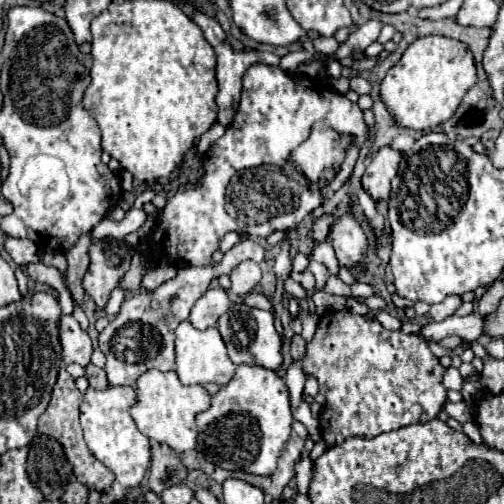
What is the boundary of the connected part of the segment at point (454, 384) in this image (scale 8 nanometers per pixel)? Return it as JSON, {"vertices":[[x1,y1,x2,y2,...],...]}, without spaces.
{"vertices":[[448,368,446,374,444,374,444,386,450,388,450,390,460,390,462,388,462,382,464,378,460,376,458,368]]}

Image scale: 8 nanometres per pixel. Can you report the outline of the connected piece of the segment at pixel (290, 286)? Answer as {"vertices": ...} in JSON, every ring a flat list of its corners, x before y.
{"vertices":[[286,278,284,280,284,290,290,294,290,296,294,296,294,298,306,298,306,290,298,284,298,282,294,282,292,278]]}

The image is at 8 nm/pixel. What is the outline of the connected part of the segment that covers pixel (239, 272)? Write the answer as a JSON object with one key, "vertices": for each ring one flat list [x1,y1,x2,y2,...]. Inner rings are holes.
{"vertices":[[242,262,238,268,232,270,230,280,232,280,232,292,238,296,244,296,254,290,254,286,260,282,262,270,256,262]]}

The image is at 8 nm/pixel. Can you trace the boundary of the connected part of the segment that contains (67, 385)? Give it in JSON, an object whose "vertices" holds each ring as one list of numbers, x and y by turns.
{"vertices":[[62,368,60,374,58,374,58,382,56,382,56,386,54,386,54,390,52,390,52,400,50,400,46,412,44,412,44,414,40,416,40,420,38,420,38,434,44,434,44,436,48,436,50,440,56,440,56,442,64,448,66,460,68,460,68,464,72,466,72,470,74,470,74,474,76,474,76,478,78,478,80,482,84,482,84,484,86,484,88,488,92,488,92,490,104,492,104,490,108,490,108,488,112,486,114,474,112,474,112,470,108,470,98,458,92,456,92,452,88,450,88,446,86,446,86,442,84,442,82,428,80,428,80,418,78,418,78,416,80,416,80,404,82,404,82,394,80,394,80,390,76,388,74,378]]}

